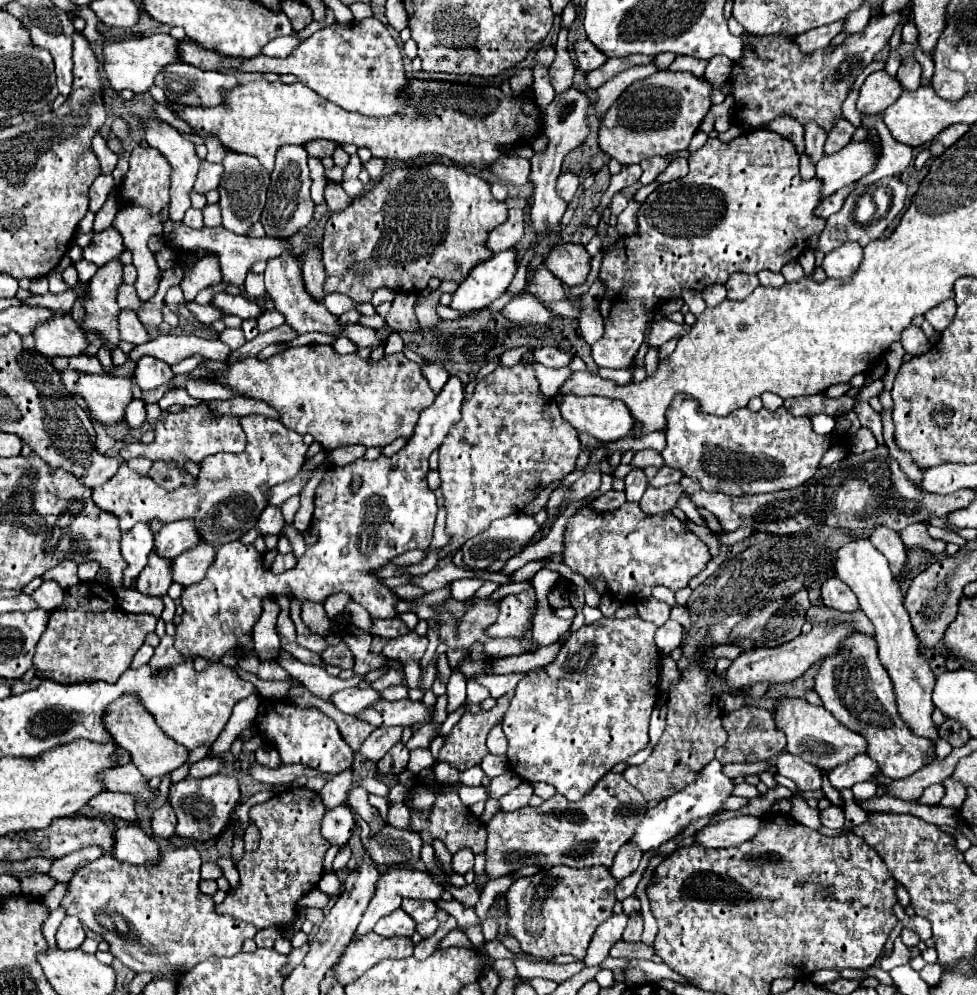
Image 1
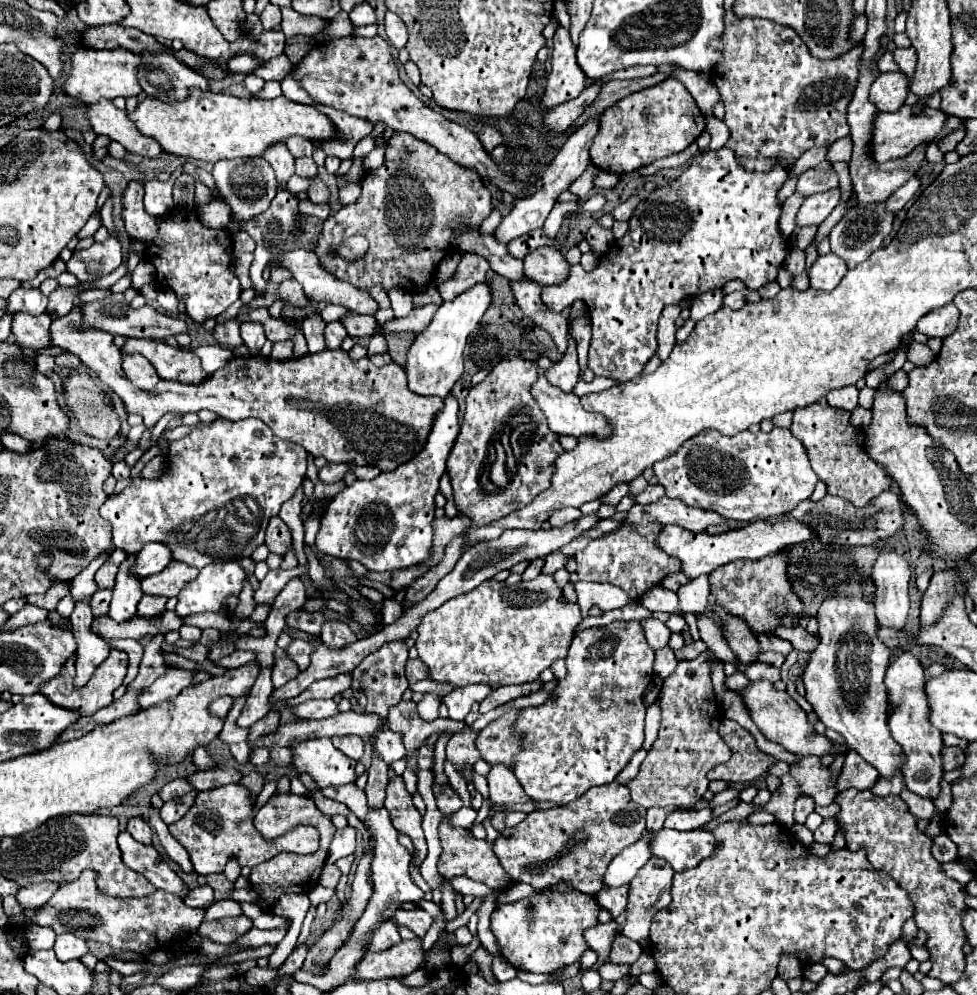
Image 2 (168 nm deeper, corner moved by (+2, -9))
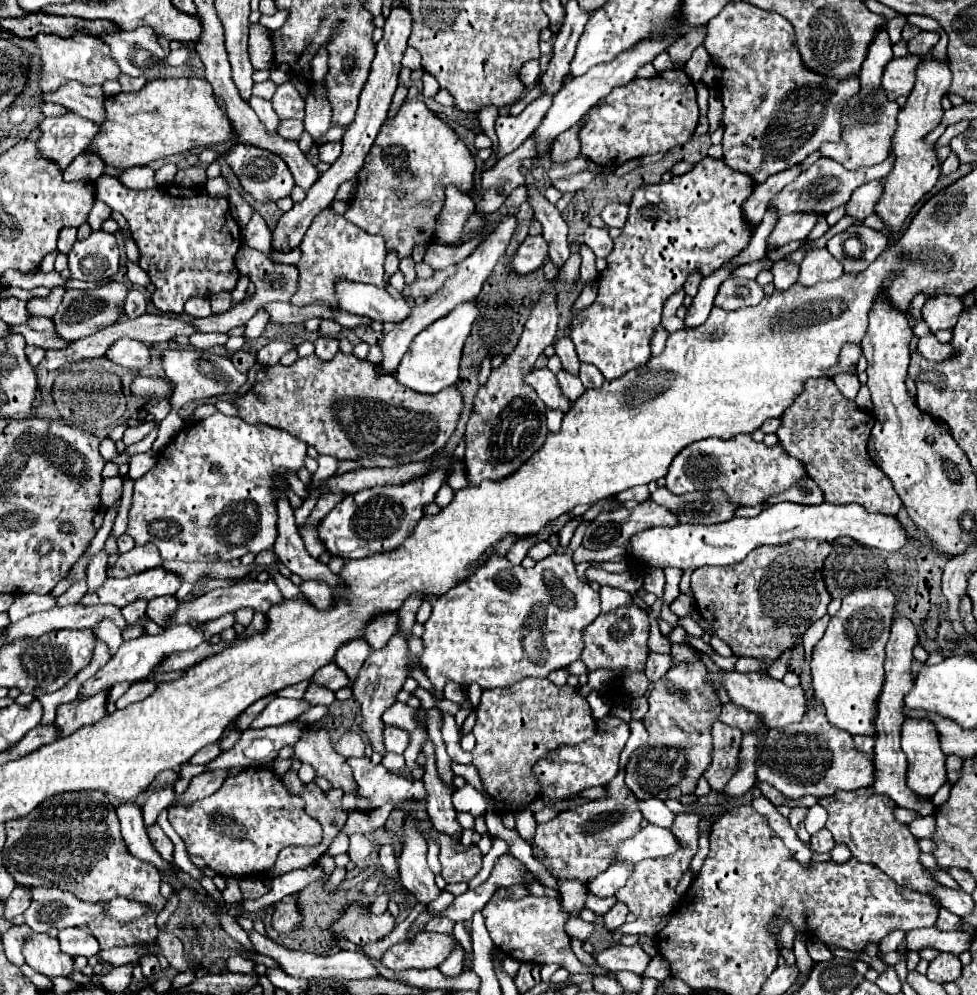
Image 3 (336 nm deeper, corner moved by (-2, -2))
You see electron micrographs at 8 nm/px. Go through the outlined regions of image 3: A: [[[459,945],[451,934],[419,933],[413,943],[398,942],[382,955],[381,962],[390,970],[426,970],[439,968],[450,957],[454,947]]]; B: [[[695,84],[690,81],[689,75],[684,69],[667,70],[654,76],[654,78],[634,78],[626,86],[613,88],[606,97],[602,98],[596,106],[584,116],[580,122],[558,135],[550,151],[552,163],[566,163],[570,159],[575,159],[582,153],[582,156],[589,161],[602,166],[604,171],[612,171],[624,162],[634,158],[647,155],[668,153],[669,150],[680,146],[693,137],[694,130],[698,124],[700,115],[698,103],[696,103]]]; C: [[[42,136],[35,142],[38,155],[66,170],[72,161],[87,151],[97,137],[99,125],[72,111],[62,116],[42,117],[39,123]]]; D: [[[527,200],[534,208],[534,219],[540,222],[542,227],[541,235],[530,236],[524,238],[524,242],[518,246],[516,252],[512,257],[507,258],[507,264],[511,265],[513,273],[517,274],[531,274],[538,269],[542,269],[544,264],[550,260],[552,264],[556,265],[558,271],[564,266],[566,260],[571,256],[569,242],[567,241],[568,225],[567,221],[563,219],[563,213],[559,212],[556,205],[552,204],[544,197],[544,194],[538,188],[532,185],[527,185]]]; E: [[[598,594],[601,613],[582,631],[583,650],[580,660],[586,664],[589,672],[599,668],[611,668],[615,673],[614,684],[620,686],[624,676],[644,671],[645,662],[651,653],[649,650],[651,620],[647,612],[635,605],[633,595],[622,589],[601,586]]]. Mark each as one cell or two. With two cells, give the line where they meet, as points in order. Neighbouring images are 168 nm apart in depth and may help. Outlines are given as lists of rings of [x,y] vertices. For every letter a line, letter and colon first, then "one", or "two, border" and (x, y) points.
A: one
B: two, border (583, 119), (583, 124), (577, 132), (580, 153)
C: one
D: two, border (541, 234), (547, 245), (549, 259)
E: two, border (634, 604), (620, 605), (601, 612)

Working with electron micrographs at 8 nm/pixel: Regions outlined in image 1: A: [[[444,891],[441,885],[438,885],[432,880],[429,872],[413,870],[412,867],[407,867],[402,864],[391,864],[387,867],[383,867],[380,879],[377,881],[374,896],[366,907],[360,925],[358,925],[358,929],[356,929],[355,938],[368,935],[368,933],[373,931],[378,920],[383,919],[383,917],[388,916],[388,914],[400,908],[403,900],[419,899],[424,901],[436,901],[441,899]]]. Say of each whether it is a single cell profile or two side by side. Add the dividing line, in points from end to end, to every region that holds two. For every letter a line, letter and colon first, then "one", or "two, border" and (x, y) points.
A: one

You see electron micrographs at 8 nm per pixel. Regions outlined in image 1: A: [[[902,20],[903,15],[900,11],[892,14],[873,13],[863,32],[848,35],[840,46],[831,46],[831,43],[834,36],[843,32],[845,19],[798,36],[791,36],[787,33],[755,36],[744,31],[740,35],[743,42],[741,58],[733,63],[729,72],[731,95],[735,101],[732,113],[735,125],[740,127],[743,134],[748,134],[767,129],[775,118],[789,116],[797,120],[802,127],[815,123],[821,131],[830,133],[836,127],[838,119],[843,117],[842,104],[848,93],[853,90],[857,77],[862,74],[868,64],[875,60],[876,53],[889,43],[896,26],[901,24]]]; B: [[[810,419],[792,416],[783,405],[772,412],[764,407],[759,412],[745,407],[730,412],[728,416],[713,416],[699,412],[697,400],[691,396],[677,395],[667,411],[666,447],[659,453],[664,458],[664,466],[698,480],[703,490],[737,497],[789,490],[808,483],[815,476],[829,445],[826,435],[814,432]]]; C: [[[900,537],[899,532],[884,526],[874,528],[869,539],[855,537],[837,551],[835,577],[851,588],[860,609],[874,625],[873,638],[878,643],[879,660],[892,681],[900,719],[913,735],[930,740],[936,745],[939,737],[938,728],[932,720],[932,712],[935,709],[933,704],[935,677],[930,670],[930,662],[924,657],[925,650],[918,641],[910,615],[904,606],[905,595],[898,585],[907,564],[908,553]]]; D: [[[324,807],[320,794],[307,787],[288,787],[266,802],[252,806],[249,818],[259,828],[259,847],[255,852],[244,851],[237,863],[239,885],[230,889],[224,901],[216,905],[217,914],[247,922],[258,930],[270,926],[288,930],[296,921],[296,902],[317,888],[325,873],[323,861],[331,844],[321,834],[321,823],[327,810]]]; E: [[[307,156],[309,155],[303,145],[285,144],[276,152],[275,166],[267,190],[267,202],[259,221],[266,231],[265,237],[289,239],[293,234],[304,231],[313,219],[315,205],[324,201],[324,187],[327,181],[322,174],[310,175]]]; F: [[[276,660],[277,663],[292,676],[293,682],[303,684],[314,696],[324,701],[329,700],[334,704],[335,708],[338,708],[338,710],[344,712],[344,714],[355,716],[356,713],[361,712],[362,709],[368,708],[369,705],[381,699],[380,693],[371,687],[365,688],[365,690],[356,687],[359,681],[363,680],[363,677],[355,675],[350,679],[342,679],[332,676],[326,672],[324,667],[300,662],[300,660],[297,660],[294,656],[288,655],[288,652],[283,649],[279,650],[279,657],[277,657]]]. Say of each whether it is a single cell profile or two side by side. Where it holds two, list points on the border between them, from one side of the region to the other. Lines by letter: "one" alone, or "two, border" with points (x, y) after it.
A: two, border (795, 36), (797, 44), (804, 52), (830, 45)
B: one
C: two, border (869, 539), (869, 542), (887, 561), (891, 574), (898, 581)
D: one
E: two, border (311, 176), (310, 199), (315, 204)
F: two, border (355, 687), (351, 686), (335, 691), (329, 699)

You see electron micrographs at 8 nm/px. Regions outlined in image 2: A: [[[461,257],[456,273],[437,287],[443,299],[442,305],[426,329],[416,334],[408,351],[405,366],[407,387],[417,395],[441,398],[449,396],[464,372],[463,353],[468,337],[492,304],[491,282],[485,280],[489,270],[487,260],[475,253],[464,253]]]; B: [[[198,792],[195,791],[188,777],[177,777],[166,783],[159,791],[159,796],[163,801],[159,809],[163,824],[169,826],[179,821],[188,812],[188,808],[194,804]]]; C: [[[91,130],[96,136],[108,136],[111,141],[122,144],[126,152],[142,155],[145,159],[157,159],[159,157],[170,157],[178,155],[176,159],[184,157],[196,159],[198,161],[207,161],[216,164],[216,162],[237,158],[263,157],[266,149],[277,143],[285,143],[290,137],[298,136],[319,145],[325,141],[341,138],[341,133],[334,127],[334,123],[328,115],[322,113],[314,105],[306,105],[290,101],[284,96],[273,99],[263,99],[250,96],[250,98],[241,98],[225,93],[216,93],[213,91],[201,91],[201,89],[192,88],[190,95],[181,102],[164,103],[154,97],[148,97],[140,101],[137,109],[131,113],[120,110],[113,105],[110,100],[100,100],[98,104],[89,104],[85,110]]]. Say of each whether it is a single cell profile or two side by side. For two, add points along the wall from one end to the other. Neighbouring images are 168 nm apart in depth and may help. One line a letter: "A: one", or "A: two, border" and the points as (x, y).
A: two, border (484, 280), (473, 284), (453, 299), (443, 302)
B: two, border (194, 790), (178, 797), (163, 802)
C: two, border (128, 113), (127, 116), (135, 126), (144, 135), (151, 136), (168, 156)

